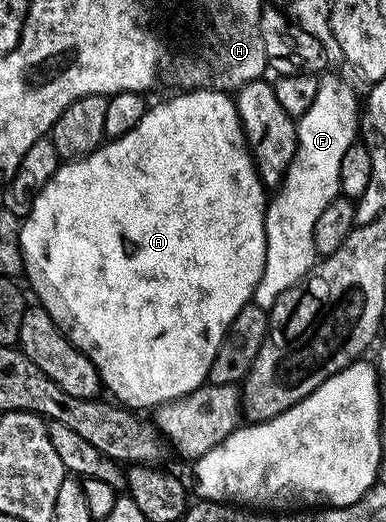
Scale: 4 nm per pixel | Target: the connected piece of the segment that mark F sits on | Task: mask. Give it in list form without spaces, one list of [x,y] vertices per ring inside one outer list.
[[[323,79],[308,114],[297,117],[298,145],[286,176],[266,205],[266,261],[254,291],[253,303],[270,309],[296,282],[300,282],[316,263],[312,230],[324,206],[339,195],[340,161],[348,146],[356,143],[360,132],[360,100],[346,84]]]

